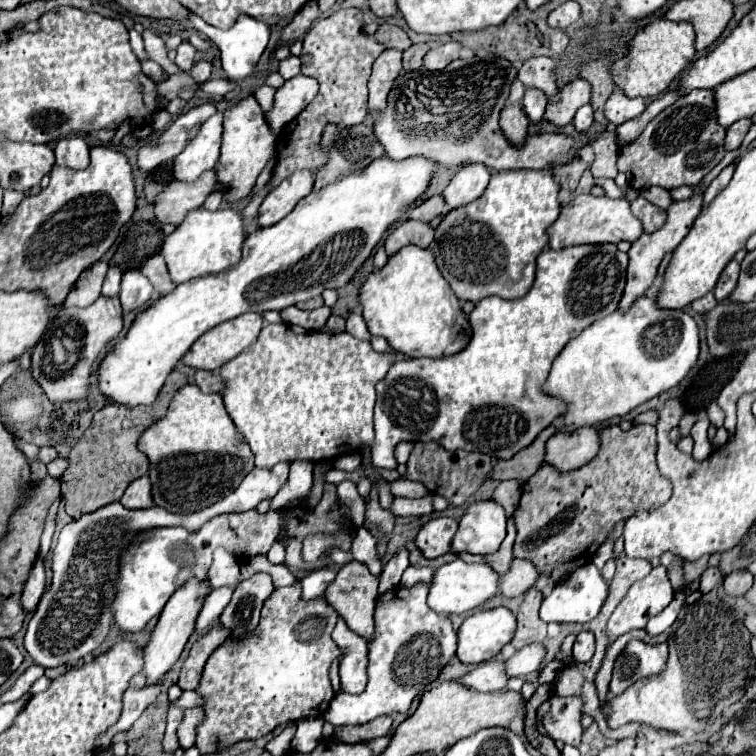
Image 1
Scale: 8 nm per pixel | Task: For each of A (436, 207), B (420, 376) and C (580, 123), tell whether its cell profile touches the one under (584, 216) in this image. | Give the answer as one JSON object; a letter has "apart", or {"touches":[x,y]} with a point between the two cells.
{"A":"apart","B":{"touches":[582,244]},"C":"apart"}

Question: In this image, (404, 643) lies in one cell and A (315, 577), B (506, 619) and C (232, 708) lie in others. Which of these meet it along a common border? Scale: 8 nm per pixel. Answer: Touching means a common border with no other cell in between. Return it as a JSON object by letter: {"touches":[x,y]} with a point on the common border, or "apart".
{"A":"apart","B":{"touches":[457,640]},"C":{"touches":[329,705]}}

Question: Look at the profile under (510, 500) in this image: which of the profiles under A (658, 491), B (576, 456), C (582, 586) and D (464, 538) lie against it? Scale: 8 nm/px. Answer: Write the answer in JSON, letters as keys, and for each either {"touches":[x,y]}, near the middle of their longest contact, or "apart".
{"A":{"touches":[519,499]},"B":"apart","C":"apart","D":{"touches":[500,505]}}

